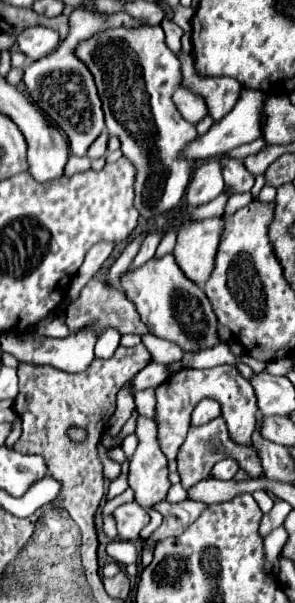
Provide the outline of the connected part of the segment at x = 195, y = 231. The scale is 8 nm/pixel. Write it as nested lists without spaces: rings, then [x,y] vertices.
[[[222,218],[182,222],[178,228],[178,240],[172,254],[180,270],[198,286],[204,286],[212,272],[222,228]]]

